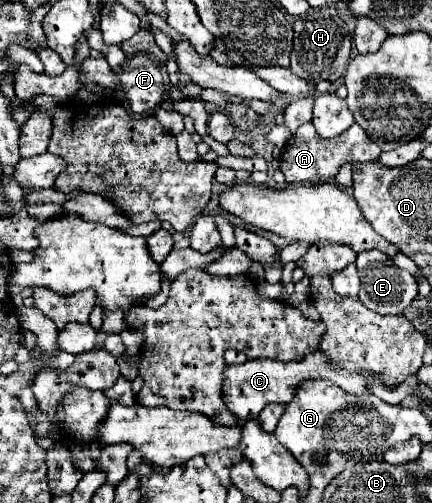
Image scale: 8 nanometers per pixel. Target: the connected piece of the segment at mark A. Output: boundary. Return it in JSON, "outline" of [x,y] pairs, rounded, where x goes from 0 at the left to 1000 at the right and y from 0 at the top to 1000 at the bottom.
{"outline":[[[720,245],[720,250],[708,247],[667,278],[653,314],[648,314],[648,338],[662,350],[667,366],[708,366],[708,362],[727,362],[727,358],[745,358],[745,354],[773,354],[782,346],[782,334],[796,322],[856,322],[870,318],[880,310],[880,290],[870,282],[861,282],[852,274],[852,266],[829,250],[810,250],[810,258],[801,258],[796,266],[778,270],[778,274],[741,274],[731,266],[731,258]]]}

